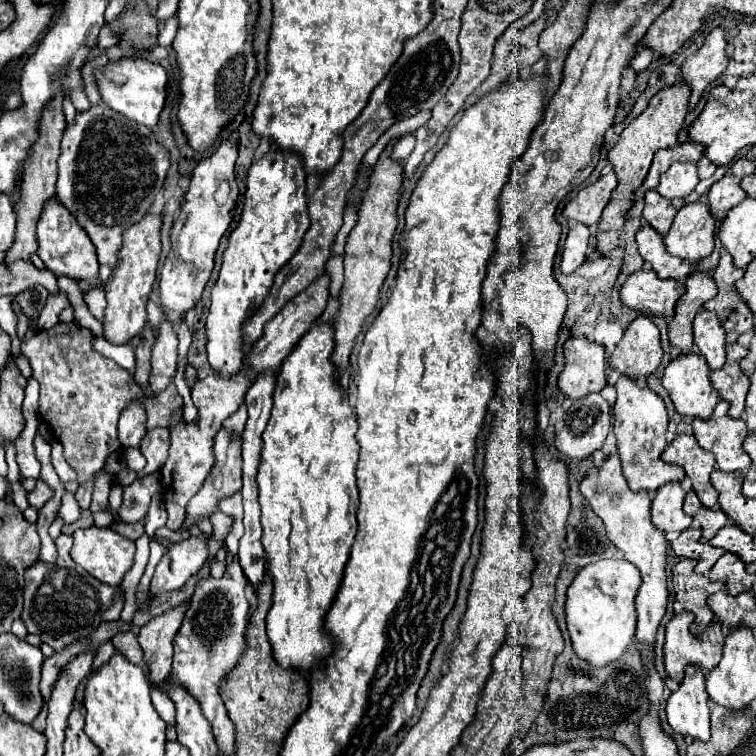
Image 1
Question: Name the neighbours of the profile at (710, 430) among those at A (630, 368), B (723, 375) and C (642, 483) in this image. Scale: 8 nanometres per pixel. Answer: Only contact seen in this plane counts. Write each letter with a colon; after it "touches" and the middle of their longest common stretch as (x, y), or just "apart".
A: apart
B: touches (728, 409)
C: apart

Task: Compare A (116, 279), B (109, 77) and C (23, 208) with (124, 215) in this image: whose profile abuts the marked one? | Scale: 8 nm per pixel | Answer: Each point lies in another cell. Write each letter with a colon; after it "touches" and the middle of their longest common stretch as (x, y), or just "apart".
A: touches (121, 238)
B: touches (121, 114)
C: touches (57, 160)

